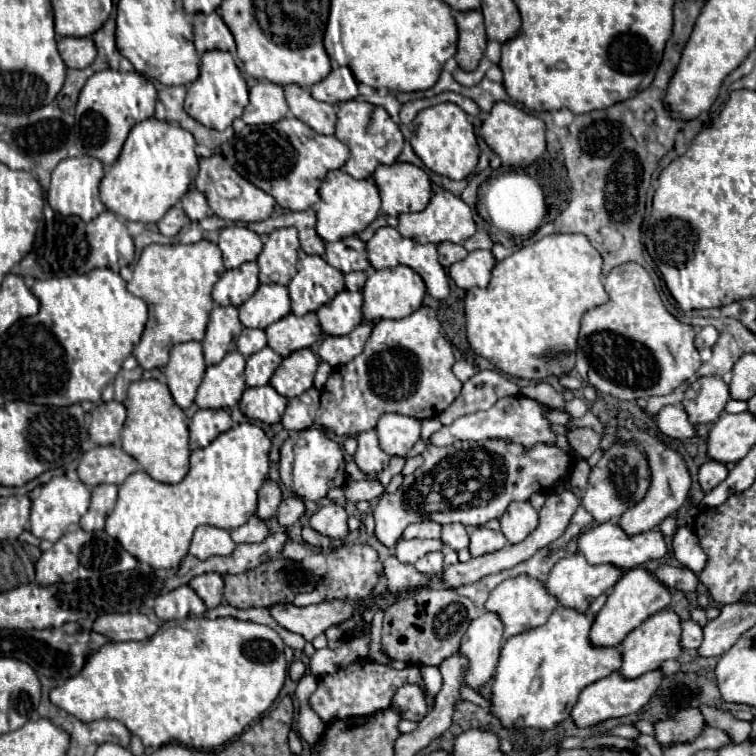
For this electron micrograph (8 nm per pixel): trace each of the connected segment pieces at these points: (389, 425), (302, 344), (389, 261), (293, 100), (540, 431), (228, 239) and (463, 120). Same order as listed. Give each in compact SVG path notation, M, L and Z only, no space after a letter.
M385 413L377 421L375 427L381 449L385 449L387 455L399 455L405 457L407 451L419 441L421 437L421 421L409 415L399 413Z
M289 313L283 319L269 325L265 333L267 333L267 345L281 357L287 357L297 349L311 347L321 335L321 325L315 313L307 313L303 317Z
M387 225L387 227L379 227L375 231L375 235L367 241L367 259L369 259L373 269L407 265L407 267L411 267L413 271L417 271L421 275L421 279L427 285L429 295L433 295L435 299L445 299L449 295L449 279L447 279L445 269L437 261L437 245L433 245L433 243L421 245L421 243L417 243L413 239L405 239L405 237L399 235L397 229Z
M285 85L285 99L291 113L321 135L333 135L335 131L335 105L323 103L311 97L311 93L299 85Z
M513 395L513 397L503 397L499 399L491 409L487 411L475 411L469 415L463 415L455 419L451 425L441 427L441 431L431 435L433 445L453 445L455 441L483 441L483 439L511 439L517 441L525 447L533 447L535 443L555 443L555 435L549 427L549 421L545 419L545 409L541 403L535 399L523 397L523 395Z
M231 225L221 229L217 245L223 251L223 263L227 269L235 269L241 263L255 261L263 247L261 237L243 225Z
M439 103L439 105L427 107L415 117L415 123L417 127L411 137L411 145L417 157L425 163L425 167L455 181L465 179L467 175L473 173L479 159L479 145L477 145L474 126L459 105Z

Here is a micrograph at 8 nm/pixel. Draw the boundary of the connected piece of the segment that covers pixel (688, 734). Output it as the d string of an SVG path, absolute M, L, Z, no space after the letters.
M687 707L675 711L667 719L655 721L655 739L661 747L691 743L703 733L703 729L705 729L705 719L701 711L695 707Z

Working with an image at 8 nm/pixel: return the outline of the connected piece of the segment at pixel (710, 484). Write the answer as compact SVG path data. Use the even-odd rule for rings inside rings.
M709 459L701 465L699 469L699 485L705 493L709 493L713 487L717 487L721 481L725 481L727 477L727 465L721 463L721 461L715 461L715 459Z

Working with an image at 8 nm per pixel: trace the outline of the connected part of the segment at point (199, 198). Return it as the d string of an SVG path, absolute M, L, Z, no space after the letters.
M189 189L185 193L185 197L181 199L181 207L185 209L185 213L191 221L201 221L209 215L209 205L205 201L205 195L199 193L197 189Z

